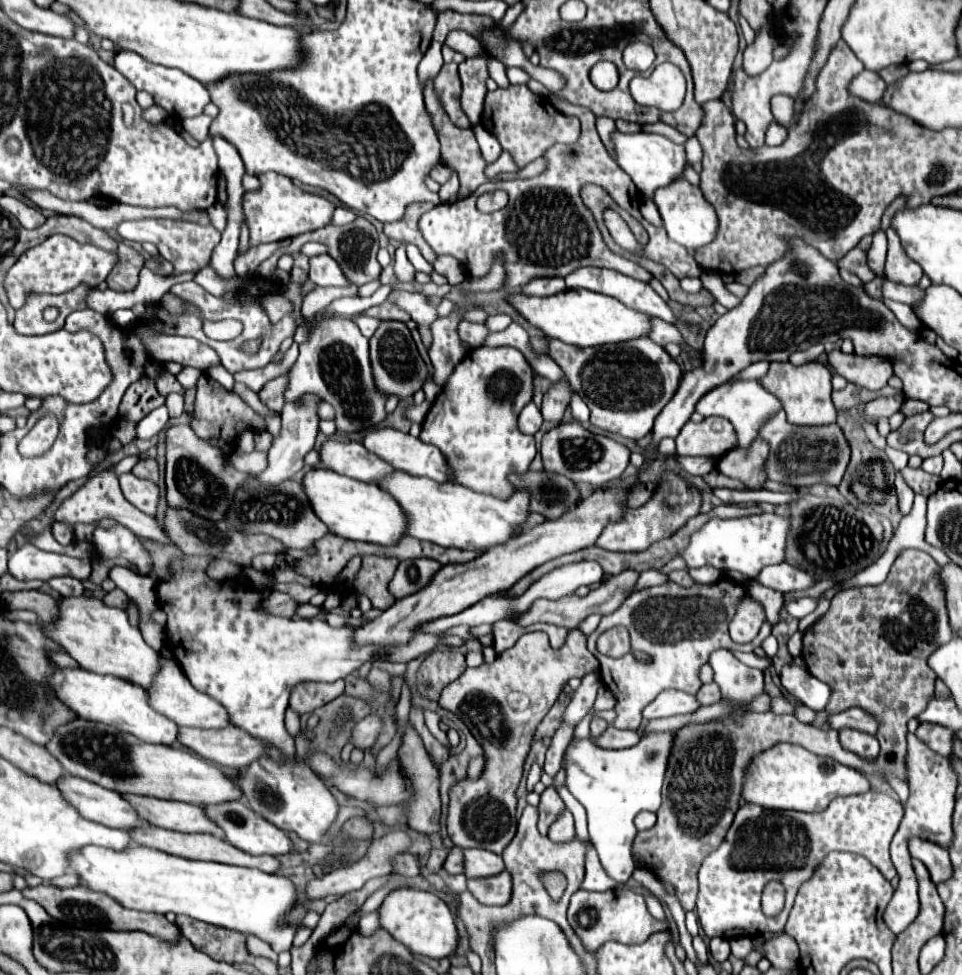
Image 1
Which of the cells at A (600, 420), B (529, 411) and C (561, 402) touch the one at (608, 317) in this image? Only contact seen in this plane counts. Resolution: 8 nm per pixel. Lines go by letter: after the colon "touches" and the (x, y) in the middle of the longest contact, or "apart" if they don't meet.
A: touches (598, 345)
B: apart
C: apart

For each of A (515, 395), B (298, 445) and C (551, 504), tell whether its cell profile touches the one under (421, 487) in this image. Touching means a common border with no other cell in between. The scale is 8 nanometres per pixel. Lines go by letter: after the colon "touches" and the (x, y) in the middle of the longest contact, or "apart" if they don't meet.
A: touches (482, 491)
B: apart
C: touches (527, 498)

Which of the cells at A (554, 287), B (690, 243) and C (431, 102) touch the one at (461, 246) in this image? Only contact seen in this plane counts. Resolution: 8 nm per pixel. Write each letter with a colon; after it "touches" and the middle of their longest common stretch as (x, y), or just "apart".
A: touches (541, 278)
B: touches (676, 241)
C: touches (473, 192)

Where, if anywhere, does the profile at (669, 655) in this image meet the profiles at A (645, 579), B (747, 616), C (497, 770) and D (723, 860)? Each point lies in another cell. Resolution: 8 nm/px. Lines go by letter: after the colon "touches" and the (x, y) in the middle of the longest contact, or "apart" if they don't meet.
A: touches (649, 587)
B: touches (733, 616)
C: touches (591, 652)
D: apart

